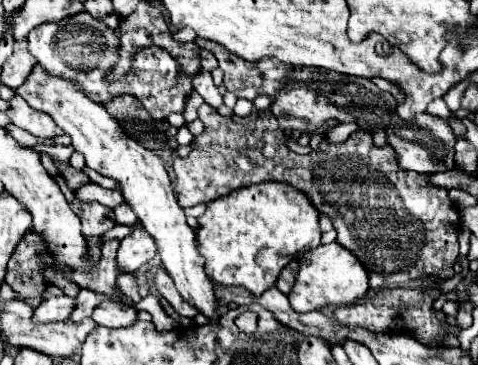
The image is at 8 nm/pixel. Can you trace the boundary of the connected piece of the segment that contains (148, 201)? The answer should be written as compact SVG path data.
M36 64L28 80L16 92L32 108L52 116L52 120L72 138L74 150L78 150L86 158L88 168L120 182L124 200L132 206L148 234L156 240L162 266L174 280L180 296L188 300L188 304L196 306L198 312L202 312L210 322L218 324L220 318L216 284L204 272L204 258L196 248L194 230L186 224L186 214L176 200L172 182L162 160L152 150L146 150L136 140L126 136L120 124L116 124L114 116L110 116L102 104L96 104L84 92L80 92L80 88L72 84L72 80L48 76L48 72L44 72L40 64Z

